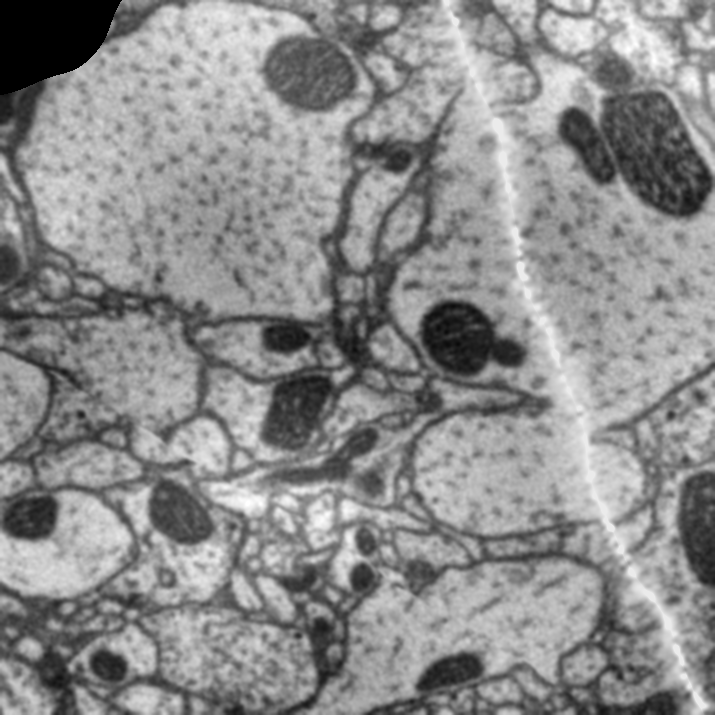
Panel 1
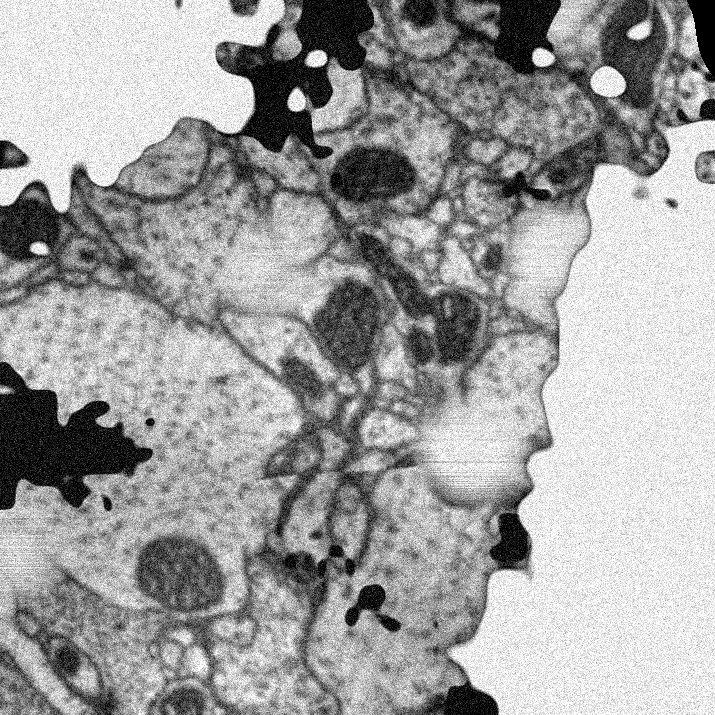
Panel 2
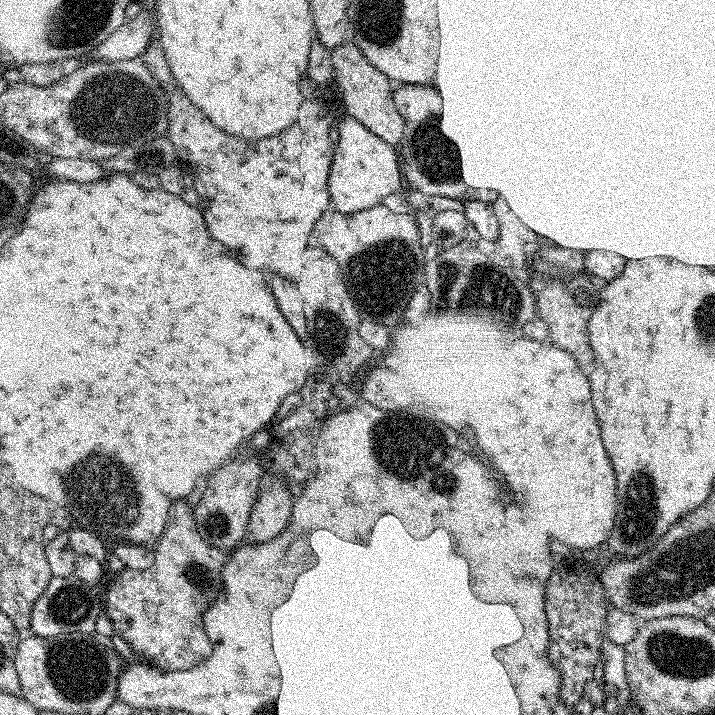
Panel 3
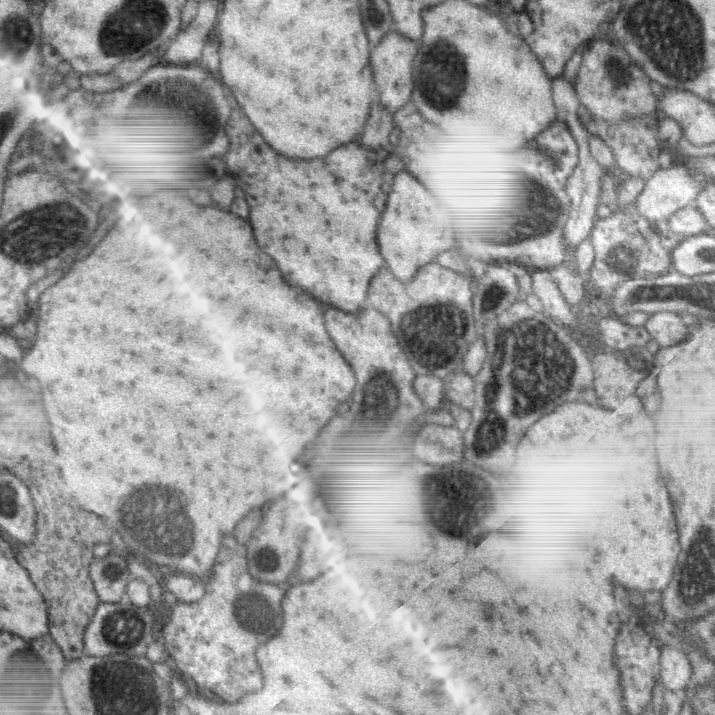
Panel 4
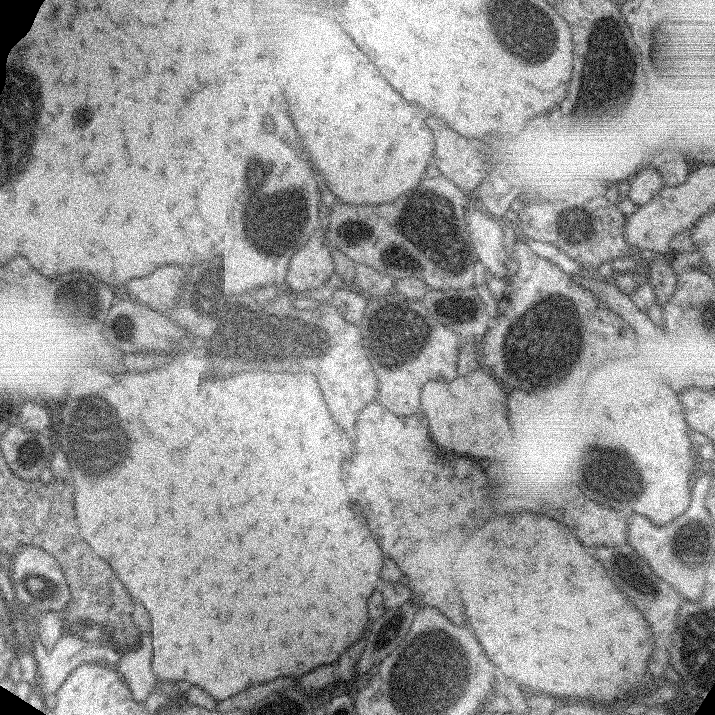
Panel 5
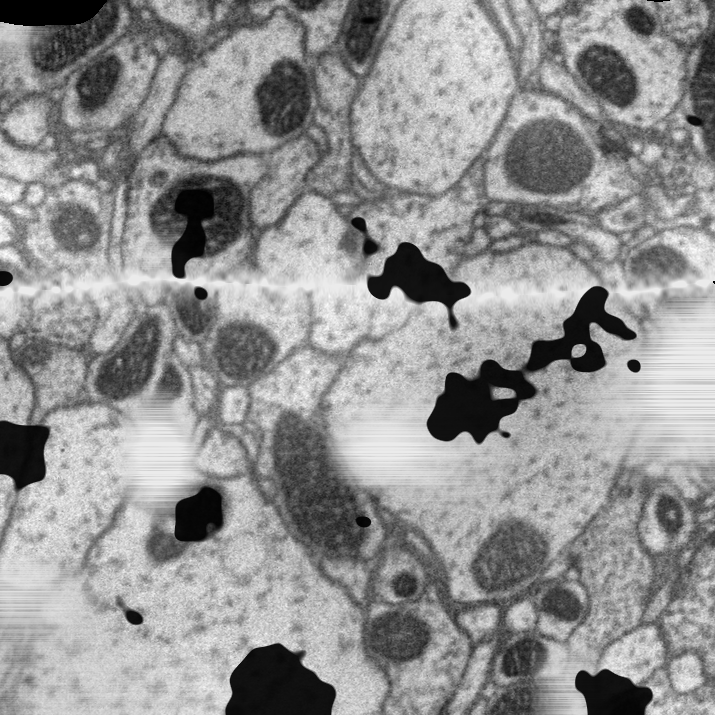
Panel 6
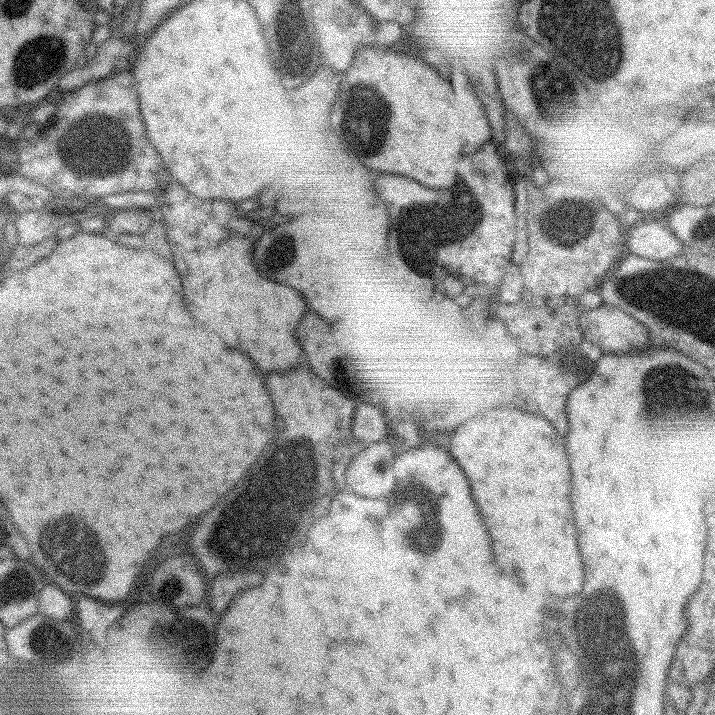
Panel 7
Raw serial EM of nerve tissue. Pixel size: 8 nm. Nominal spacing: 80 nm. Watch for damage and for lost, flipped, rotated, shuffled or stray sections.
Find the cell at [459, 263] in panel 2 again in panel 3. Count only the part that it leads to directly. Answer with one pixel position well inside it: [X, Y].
[517, 231]

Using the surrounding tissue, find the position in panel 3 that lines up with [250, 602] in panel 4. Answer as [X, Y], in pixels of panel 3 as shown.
[206, 577]

